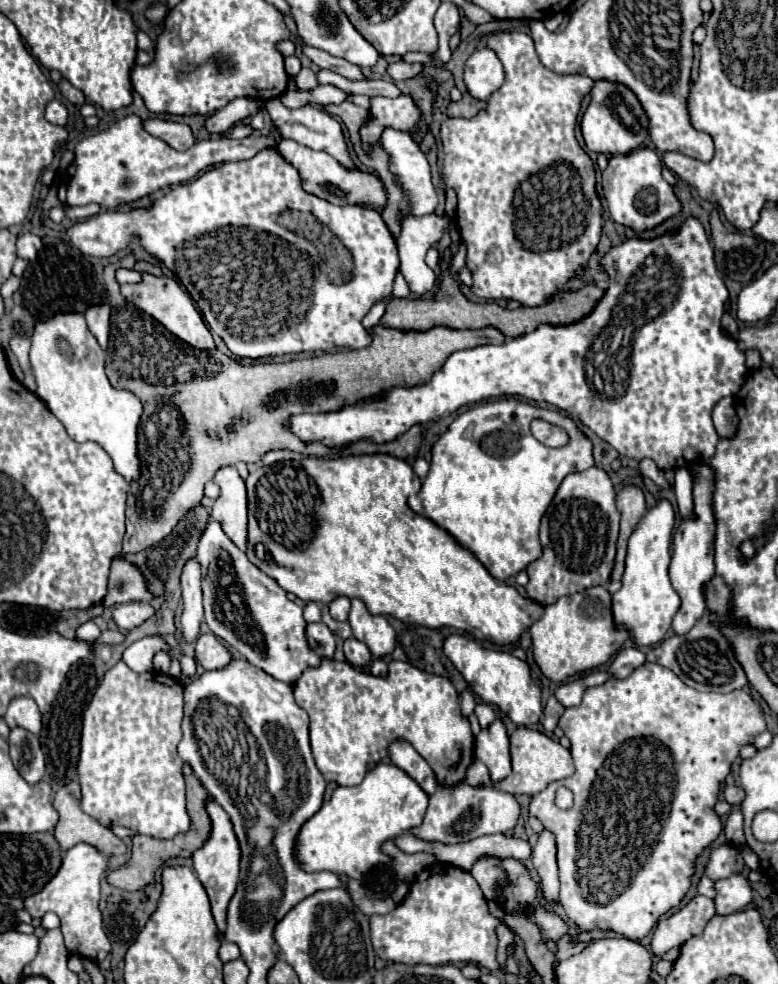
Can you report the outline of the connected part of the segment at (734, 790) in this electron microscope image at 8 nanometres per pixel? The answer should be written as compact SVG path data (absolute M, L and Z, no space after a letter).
M723 786L723 796L731 806L737 806L745 800L745 790L737 786Z

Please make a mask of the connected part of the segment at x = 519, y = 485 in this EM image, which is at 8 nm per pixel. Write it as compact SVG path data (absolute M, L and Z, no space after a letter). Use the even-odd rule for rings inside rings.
M503 400L481 404L471 412L457 416L431 450L431 470L423 480L421 492L417 494L419 502L409 502L409 506L417 514L435 522L439 528L449 532L463 548L475 554L475 558L497 580L507 580L509 576L519 574L527 568L529 562L541 556L539 522L549 502L553 500L555 490L567 474L593 466L591 442L579 432L575 422L557 412L541 410L543 408L529 406L517 400ZM537 416L557 416L557 426L569 434L569 442L561 448L549 448L535 440L529 430L529 424Z

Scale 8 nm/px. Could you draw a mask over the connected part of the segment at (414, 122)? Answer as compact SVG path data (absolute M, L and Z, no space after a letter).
M399 94L397 98L383 98L383 96L371 98L369 116L359 128L363 150L371 152L373 146L381 146L381 134L387 128L403 130L407 134L417 132L421 116L423 112L413 102L411 94Z

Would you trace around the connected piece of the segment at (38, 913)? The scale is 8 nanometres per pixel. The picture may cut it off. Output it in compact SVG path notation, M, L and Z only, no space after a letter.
M77 844L63 854L63 862L57 874L43 886L43 890L35 896L25 898L25 910L33 920L39 920L45 912L55 912L61 920L61 932L65 934L65 946L71 954L89 958L93 962L101 962L107 958L111 944L101 926L99 912L99 880L107 870L107 856L99 854L89 844Z

